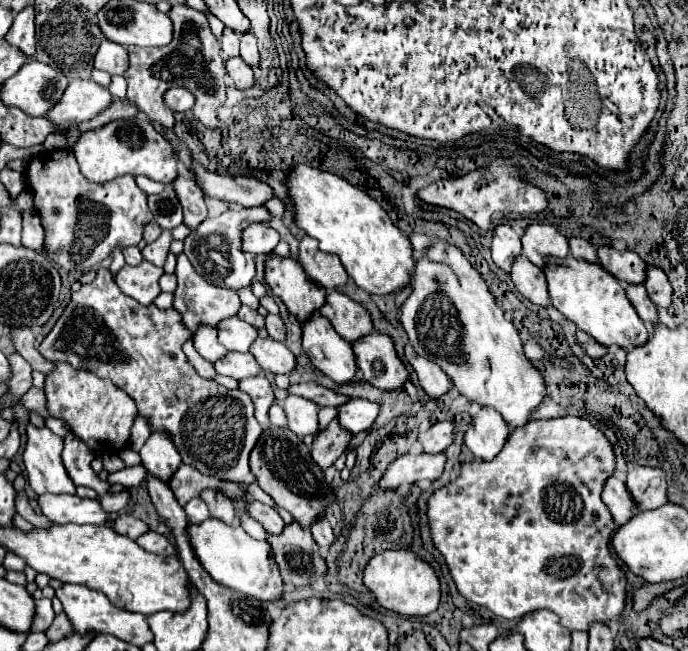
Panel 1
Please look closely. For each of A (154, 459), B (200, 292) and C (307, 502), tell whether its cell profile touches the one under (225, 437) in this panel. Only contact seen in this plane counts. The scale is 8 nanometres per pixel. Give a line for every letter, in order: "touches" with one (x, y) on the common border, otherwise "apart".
A: touches (171, 441)
B: touches (182, 321)
C: touches (249, 456)

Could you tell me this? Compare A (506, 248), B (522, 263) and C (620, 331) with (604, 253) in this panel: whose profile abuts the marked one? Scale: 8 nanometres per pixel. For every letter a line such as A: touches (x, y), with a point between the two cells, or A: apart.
A: apart
B: apart
C: touches (610, 273)

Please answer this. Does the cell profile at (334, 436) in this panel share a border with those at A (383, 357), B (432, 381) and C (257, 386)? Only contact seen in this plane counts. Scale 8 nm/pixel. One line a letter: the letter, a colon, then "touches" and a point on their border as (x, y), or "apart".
A: apart
B: apart
C: apart

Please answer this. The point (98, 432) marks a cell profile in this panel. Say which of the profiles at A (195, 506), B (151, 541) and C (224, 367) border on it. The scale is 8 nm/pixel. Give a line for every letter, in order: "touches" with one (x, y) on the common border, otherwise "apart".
A: apart
B: apart
C: apart

